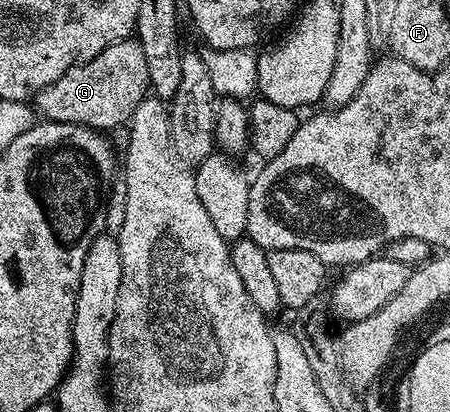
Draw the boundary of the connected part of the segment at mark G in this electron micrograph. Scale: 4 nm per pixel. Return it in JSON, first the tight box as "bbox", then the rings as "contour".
{"bbox":[35,39,150,131],"contour":[[[136,39],[111,43],[107,51],[99,51],[95,59],[73,65],[55,83],[40,89],[35,98],[35,109],[44,120],[68,125],[85,125],[89,129],[109,131],[128,126],[135,107],[150,92],[147,75],[147,55]]]}

